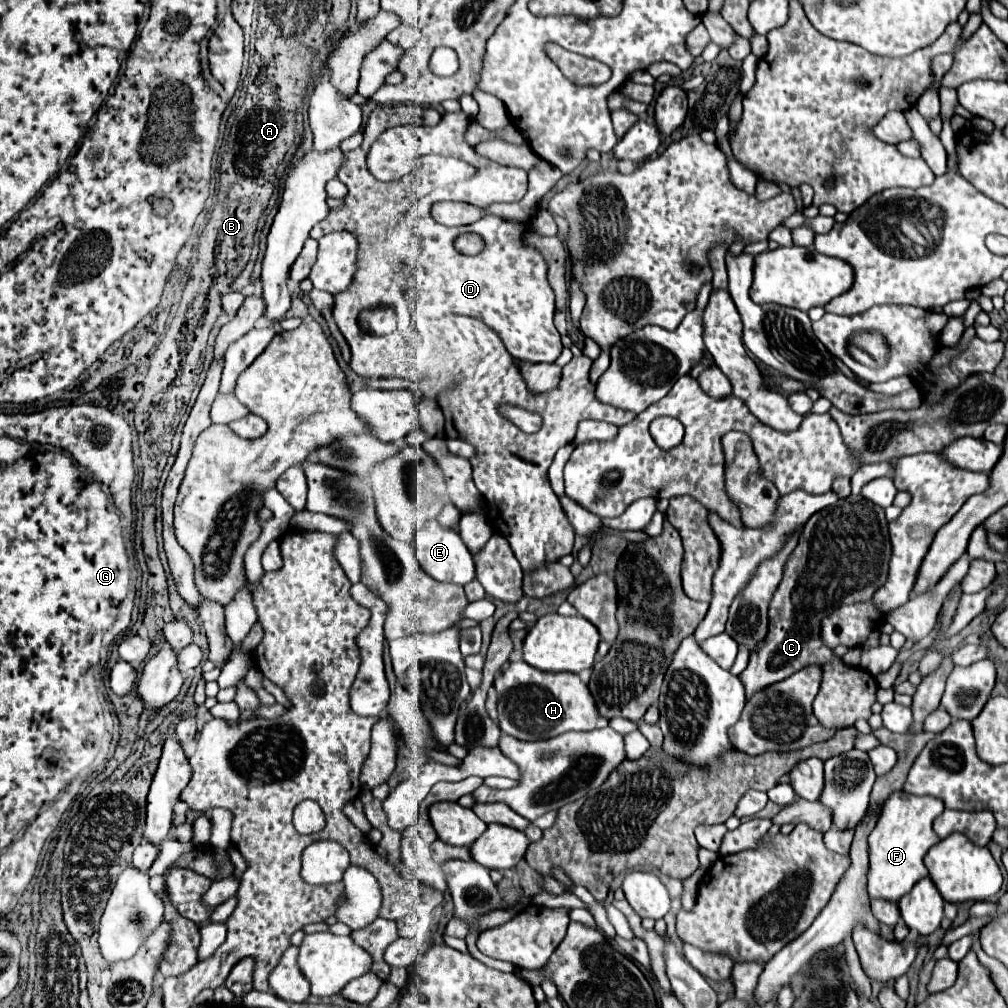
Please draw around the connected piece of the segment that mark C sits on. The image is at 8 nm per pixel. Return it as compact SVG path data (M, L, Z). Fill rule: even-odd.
M849 496L813 514L813 518L809 518L809 522L805 524L799 536L797 548L793 550L793 554L789 556L789 562L785 564L785 574L781 578L781 584L773 592L773 602L769 604L769 634L765 636L765 642L759 642L757 650L751 652L749 666L741 674L747 696L755 694L757 690L763 690L773 682L789 678L789 674L795 674L805 666L811 666L811 664L823 666L835 660L835 654L829 650L829 646L821 642L821 632L819 632L821 618L831 614L843 604L871 600L873 592L885 584L889 558L891 558L891 542L887 532L885 510L881 506L869 502L863 496L857 496L857 498Z

